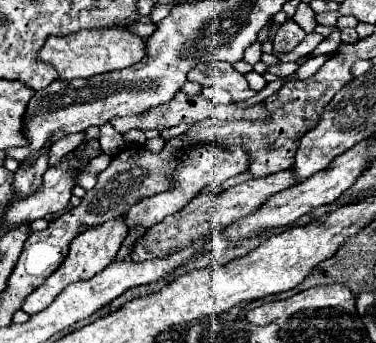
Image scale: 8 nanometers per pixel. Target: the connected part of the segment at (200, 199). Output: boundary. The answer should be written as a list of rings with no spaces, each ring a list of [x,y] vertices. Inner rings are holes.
[[[282,170],[282,172],[270,174],[266,178],[246,180],[238,186],[232,186],[230,190],[216,194],[214,198],[206,196],[206,194],[198,194],[182,210],[168,216],[160,224],[154,224],[146,232],[146,236],[134,246],[132,260],[142,262],[142,260],[154,260],[158,256],[170,256],[170,252],[176,252],[178,248],[186,248],[186,244],[190,244],[190,240],[198,240],[198,236],[206,236],[206,232],[212,232],[214,218],[224,218],[224,228],[228,228],[230,224],[234,224],[234,220],[242,220],[242,216],[256,212],[262,204],[266,204],[266,200],[270,196],[274,196],[274,194],[278,194],[278,192],[290,188],[290,186],[294,186],[294,176],[290,176],[290,170]]]

